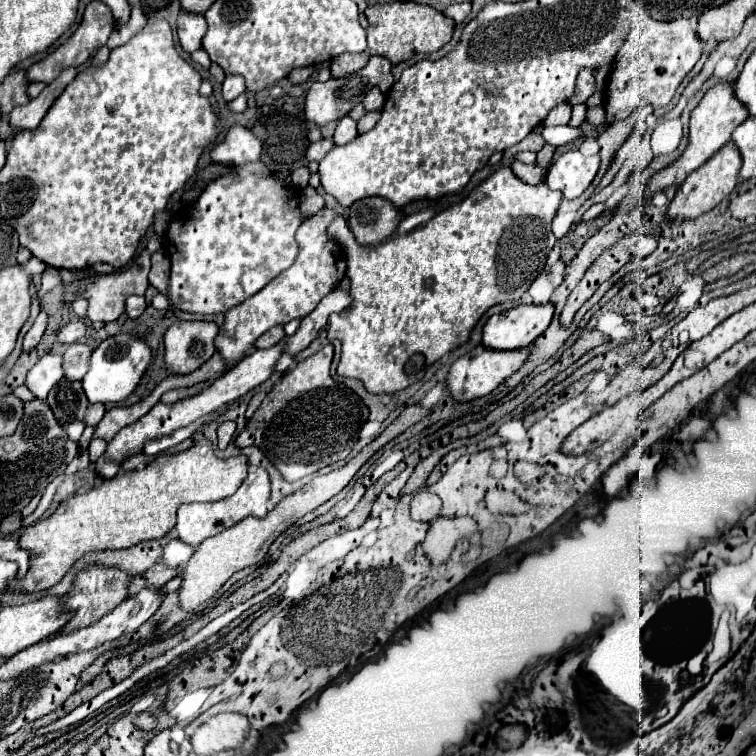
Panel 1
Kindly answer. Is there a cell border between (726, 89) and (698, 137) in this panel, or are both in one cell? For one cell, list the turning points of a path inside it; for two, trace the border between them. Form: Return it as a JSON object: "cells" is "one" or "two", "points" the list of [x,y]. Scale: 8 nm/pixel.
{"cells":"one","points":[[711,125]]}

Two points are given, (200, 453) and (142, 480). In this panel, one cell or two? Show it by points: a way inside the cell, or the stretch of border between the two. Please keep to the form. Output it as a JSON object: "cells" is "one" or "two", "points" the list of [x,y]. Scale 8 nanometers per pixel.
{"cells":"one","points":[[170,461]]}

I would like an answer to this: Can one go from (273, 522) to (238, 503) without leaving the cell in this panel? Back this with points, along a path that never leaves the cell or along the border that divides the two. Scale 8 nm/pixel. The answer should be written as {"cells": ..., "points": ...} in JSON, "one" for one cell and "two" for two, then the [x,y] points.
{"cells":"two","points":[[195,548],[204,539],[217,535],[220,531],[228,529],[228,527],[233,527],[242,519],[247,519],[248,517],[264,519],[272,505]]}

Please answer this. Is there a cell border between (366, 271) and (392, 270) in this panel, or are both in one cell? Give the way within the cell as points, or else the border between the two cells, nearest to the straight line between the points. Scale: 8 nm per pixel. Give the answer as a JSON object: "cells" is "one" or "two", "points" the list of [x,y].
{"cells":"one","points":[[378,267]]}

